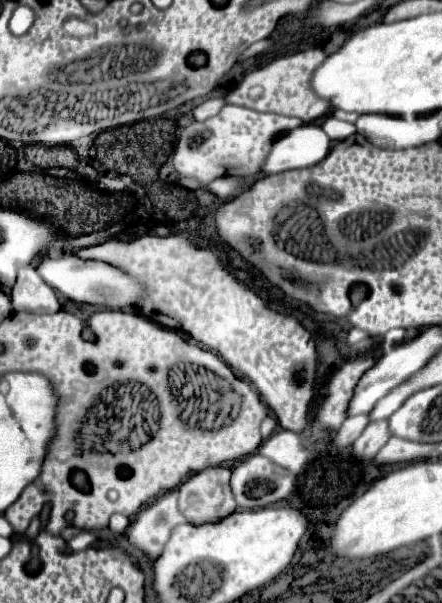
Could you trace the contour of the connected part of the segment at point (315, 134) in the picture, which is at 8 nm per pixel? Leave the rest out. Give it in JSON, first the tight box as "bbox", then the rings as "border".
{"bbox":[261,124,331,176],"border":[[[303,124],[291,130],[289,134],[281,136],[273,144],[261,172],[265,176],[271,176],[287,170],[315,166],[329,154],[329,148],[331,140],[321,130],[321,126]]]}

